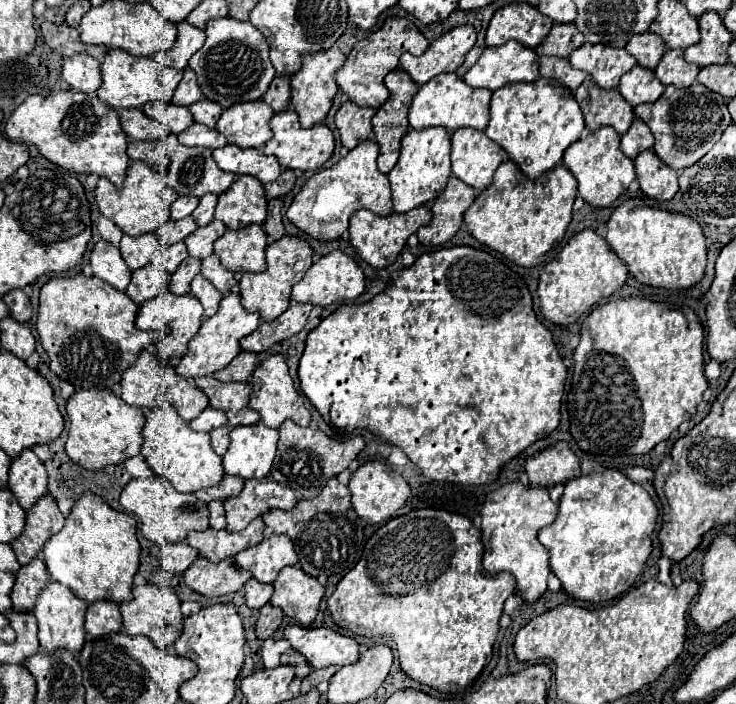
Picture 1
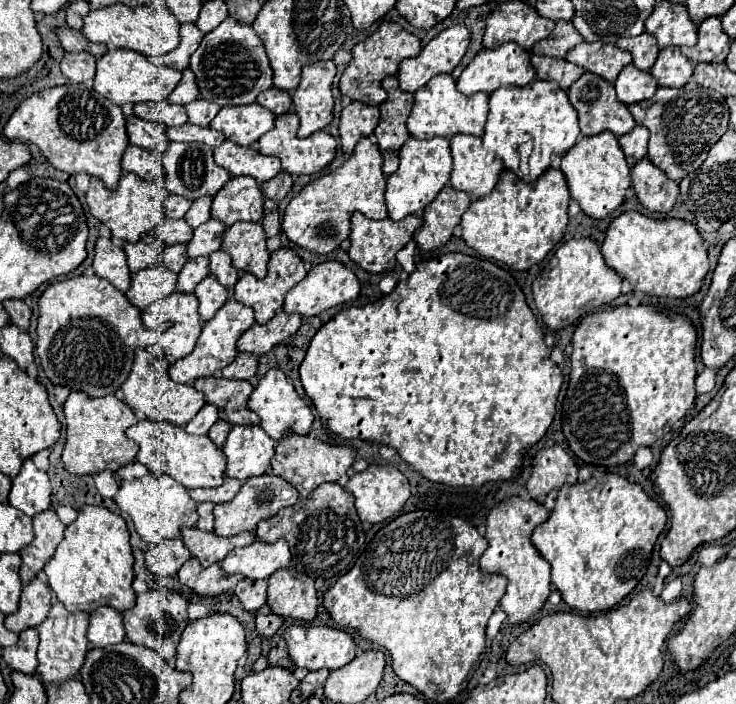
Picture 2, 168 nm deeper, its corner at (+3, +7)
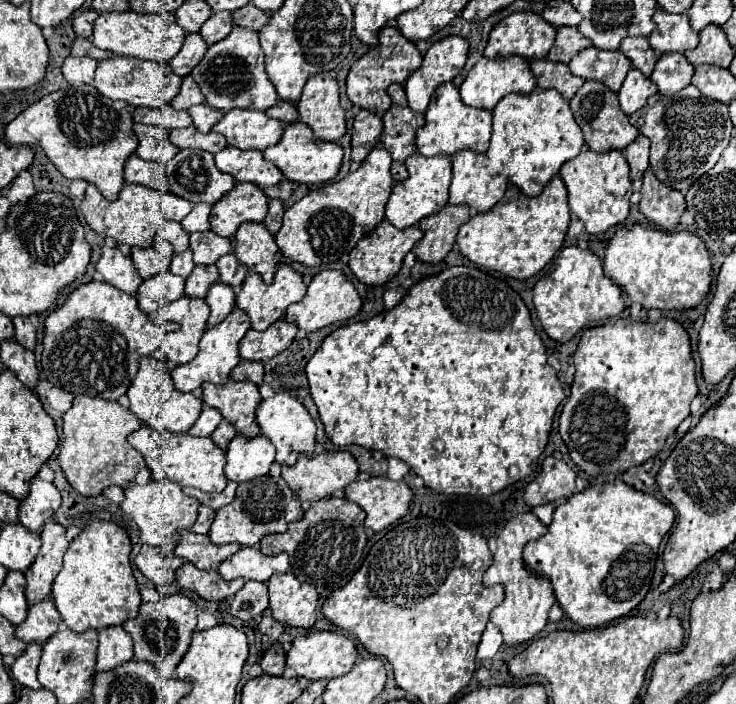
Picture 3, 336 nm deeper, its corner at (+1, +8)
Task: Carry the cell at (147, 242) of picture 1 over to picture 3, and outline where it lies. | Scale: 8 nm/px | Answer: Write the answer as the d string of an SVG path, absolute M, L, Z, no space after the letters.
M160 237L148 247L148 249L132 249L132 261L142 275L142 279L150 279L152 275L158 275L170 267L170 261L174 257L172 245L168 241L160 241Z

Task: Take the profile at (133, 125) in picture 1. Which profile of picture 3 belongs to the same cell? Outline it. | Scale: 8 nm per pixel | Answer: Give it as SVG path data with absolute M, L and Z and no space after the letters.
M134 125L134 133L138 137L138 149L136 155L146 159L146 161L156 161L156 163L168 163L180 149L170 143L168 133L160 127L154 125Z

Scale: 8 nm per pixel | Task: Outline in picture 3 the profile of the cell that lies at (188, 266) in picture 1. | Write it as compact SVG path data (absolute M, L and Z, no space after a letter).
M196 265L192 275L186 279L186 295L204 299L210 285L214 285L216 281L218 281L216 265Z

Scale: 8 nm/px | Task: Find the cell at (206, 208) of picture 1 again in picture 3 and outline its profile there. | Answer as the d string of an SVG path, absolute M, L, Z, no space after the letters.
M194 205L194 209L182 219L182 229L186 233L196 233L196 231L208 231L210 229L210 205Z

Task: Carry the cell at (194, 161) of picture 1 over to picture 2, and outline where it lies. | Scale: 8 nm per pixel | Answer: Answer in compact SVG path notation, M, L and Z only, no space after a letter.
M170 142L168 150L162 154L162 162L166 170L164 188L170 194L186 196L190 200L196 200L206 194L214 196L230 180L230 172L214 162L212 148L202 142Z

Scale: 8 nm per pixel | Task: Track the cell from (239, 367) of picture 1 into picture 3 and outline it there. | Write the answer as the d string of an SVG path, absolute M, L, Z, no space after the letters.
M240 361L232 375L234 381L252 381L256 385L262 385L264 381L264 363L262 361Z

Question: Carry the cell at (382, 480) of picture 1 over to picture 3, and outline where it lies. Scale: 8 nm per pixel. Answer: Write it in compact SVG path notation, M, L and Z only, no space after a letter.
M370 477L368 481L354 481L348 485L344 497L364 509L364 525L378 533L398 525L400 519L408 515L414 493L404 479L392 481L388 477Z

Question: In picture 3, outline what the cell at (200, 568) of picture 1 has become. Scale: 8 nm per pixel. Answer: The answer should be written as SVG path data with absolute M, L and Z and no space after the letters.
M184 563L176 571L176 583L182 589L198 593L206 601L222 601L226 597L232 597L246 581L224 581L218 571L200 571L192 563Z

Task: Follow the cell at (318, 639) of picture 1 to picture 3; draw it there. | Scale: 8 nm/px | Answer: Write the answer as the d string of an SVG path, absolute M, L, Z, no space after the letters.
M316 631L306 637L298 637L292 643L292 649L286 655L286 667L294 669L296 677L306 677L308 681L318 681L318 679L330 681L334 677L346 675L352 669L356 657L358 657L358 651L352 639L332 631Z

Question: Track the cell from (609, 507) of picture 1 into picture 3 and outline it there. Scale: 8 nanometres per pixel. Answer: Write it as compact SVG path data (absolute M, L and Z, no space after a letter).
M614 479L612 483L590 485L586 491L568 497L566 503L556 507L548 533L526 545L524 567L552 583L556 601L574 623L582 627L600 627L628 615L646 597L658 547L672 523L674 511L666 503L632 489L620 479Z

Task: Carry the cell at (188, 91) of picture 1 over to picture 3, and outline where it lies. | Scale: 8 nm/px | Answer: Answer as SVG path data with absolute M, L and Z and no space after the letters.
M188 75L188 77L182 79L182 89L180 89L180 93L172 99L170 105L172 105L174 109L190 109L190 107L200 105L200 103L204 103L204 101L206 101L206 99L204 99L198 83Z

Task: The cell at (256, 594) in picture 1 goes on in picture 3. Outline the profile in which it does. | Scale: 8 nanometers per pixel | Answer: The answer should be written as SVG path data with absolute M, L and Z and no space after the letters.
M246 581L230 601L230 613L240 621L260 621L260 615L266 607L268 589L266 583L260 581Z

